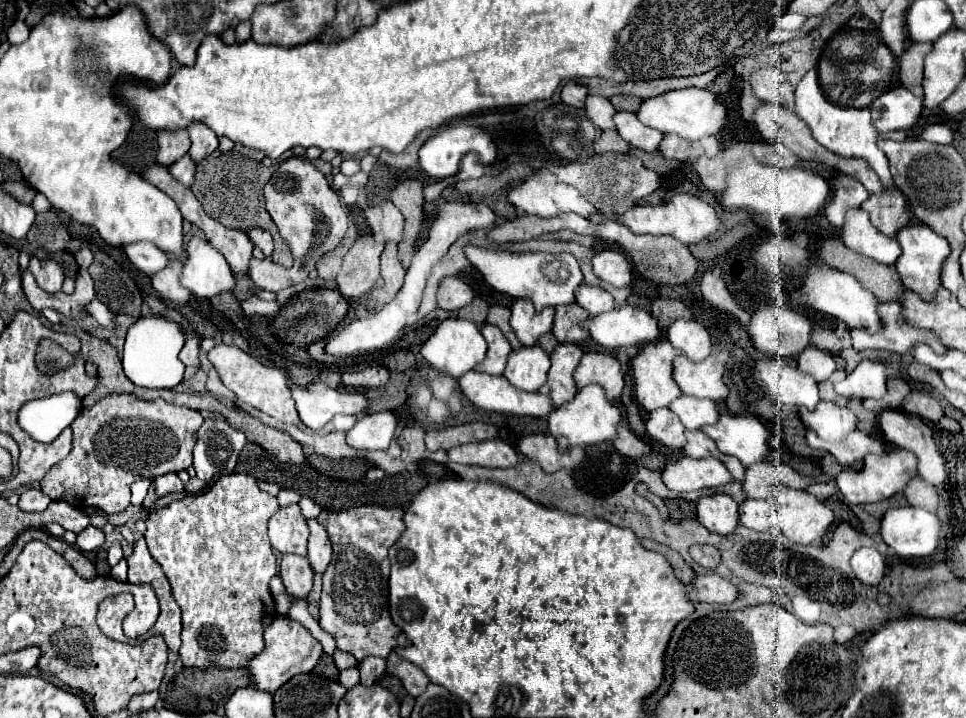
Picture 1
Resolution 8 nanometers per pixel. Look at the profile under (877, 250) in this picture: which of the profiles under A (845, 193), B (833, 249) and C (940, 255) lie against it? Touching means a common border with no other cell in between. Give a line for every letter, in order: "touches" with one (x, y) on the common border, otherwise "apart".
A: touches (846, 213)
B: touches (863, 254)
C: touches (901, 250)

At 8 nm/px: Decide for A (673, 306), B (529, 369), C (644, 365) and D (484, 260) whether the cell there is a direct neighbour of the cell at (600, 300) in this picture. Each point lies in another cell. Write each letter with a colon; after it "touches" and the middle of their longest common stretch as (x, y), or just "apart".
A: apart
B: apart
C: apart
D: touches (575, 290)

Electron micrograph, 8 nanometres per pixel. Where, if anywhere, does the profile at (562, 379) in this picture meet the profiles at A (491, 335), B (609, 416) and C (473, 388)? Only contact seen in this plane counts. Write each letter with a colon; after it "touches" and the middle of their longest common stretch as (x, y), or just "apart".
A: apart
B: touches (568, 401)
C: touches (549, 397)

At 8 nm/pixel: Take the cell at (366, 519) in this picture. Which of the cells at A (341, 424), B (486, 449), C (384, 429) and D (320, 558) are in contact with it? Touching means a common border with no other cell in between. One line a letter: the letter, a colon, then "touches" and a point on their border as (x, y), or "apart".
A: apart
B: apart
C: apart
D: touches (330, 542)

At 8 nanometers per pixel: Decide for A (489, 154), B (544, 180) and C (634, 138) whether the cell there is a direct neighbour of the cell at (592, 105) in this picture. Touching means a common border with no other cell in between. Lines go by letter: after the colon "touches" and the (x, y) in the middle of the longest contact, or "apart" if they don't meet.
A: apart
B: apart
C: touches (614, 121)

